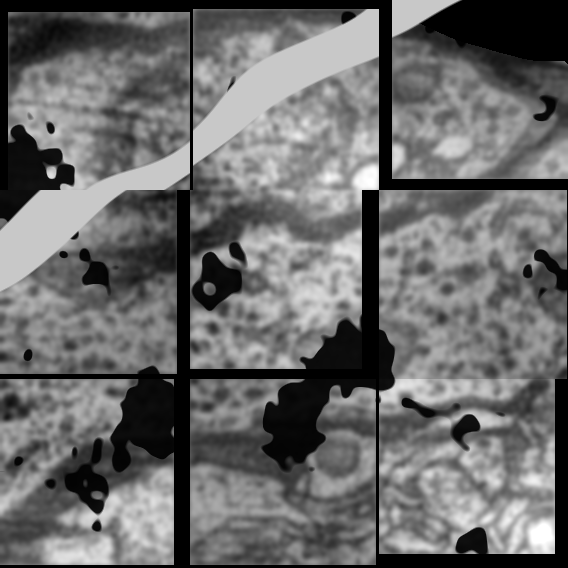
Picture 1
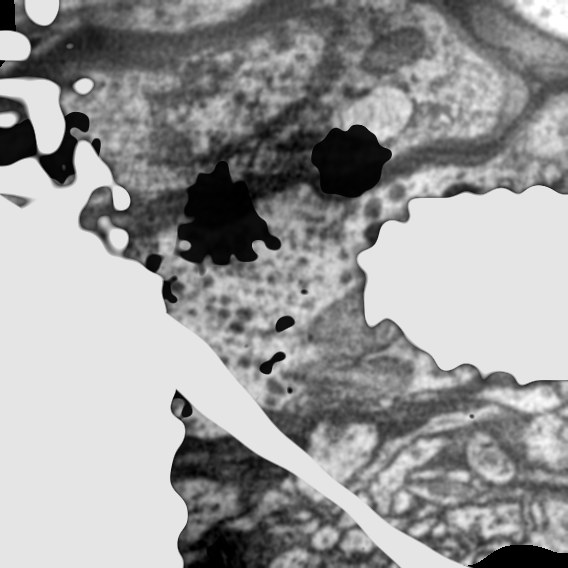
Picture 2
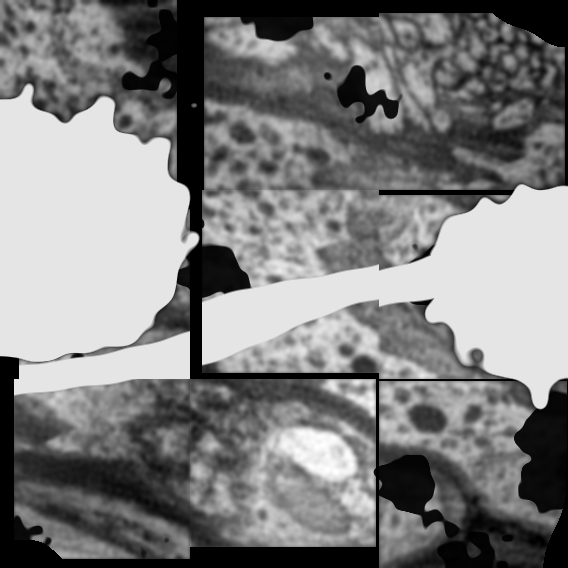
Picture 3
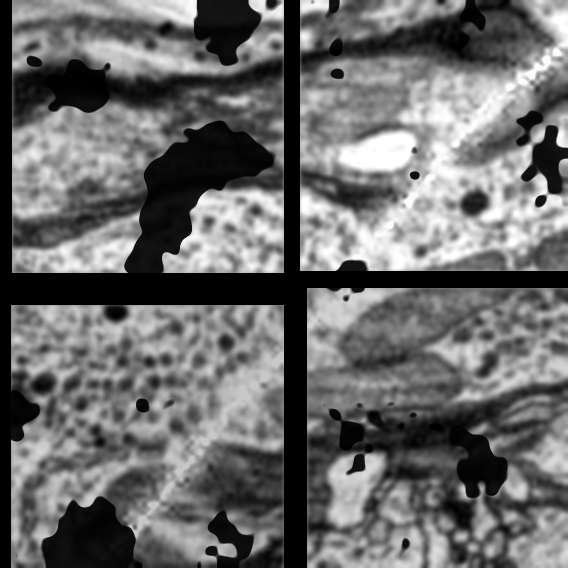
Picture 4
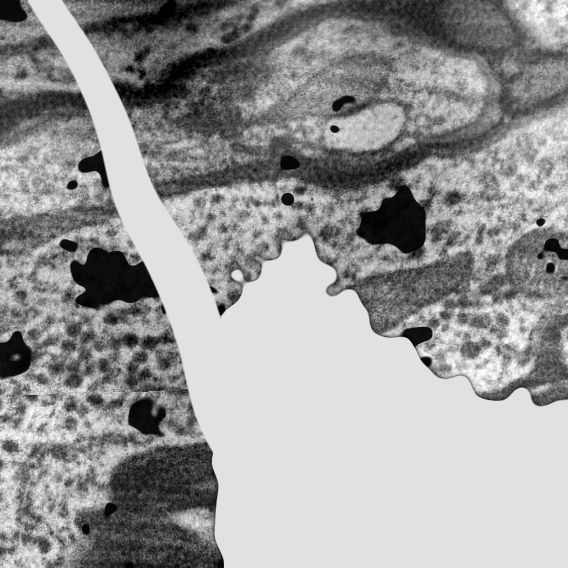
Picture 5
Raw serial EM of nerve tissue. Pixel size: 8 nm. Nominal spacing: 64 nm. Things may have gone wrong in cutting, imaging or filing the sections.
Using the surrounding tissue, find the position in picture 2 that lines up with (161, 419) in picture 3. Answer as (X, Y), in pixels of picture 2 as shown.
(197, 132)

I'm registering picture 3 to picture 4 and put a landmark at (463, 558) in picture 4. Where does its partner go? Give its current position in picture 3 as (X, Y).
(491, 35)

